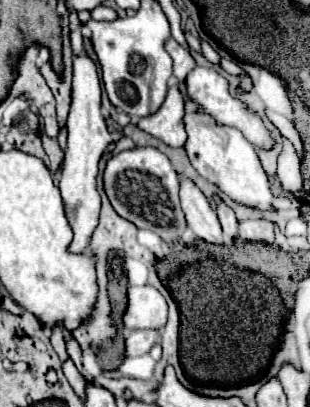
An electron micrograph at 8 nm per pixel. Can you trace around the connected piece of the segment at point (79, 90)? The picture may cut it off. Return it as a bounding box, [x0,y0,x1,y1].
[58,52,118,252]

